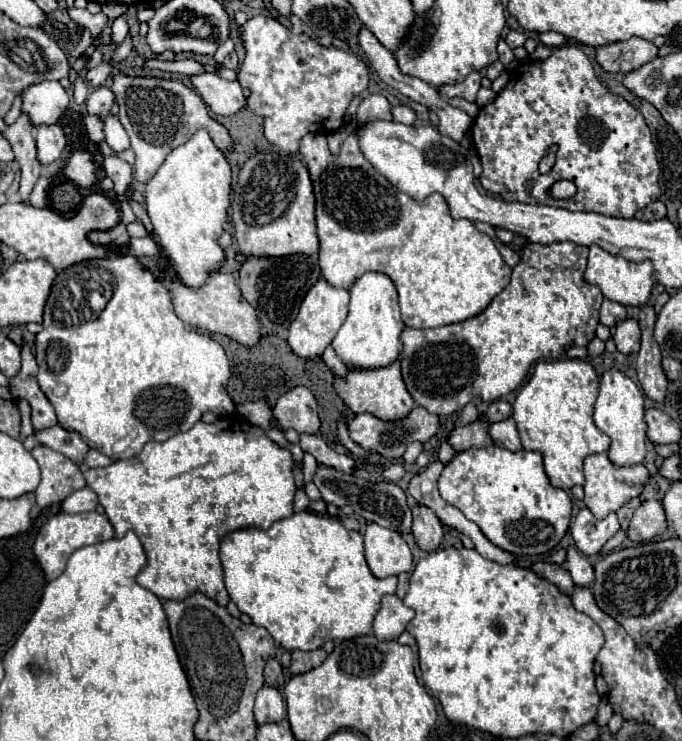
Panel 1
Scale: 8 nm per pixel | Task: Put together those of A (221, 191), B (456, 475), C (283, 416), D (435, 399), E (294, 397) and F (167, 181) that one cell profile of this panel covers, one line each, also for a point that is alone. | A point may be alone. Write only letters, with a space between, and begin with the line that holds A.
A F
B
C E
D

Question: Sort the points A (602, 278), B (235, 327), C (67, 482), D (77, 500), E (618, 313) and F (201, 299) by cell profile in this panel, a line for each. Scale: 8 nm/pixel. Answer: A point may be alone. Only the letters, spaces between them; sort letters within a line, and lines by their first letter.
A
B F
C
D
E

